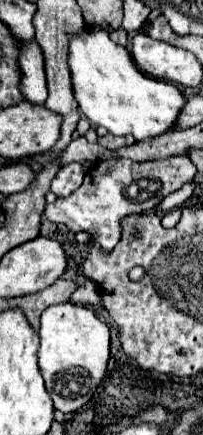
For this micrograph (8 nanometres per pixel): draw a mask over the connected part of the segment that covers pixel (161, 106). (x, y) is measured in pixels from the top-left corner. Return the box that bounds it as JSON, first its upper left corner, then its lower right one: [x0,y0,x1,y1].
[69,29,185,141]

